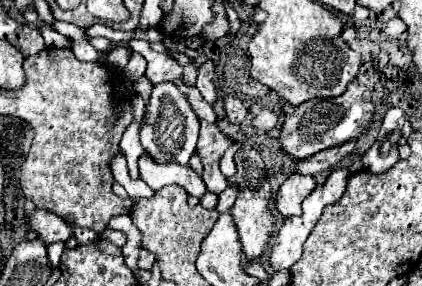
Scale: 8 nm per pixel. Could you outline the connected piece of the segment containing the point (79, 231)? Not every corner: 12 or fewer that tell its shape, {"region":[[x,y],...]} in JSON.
{"region":[[63,216],[78,242],[86,244],[96,239],[97,233],[76,227],[72,219]]}

